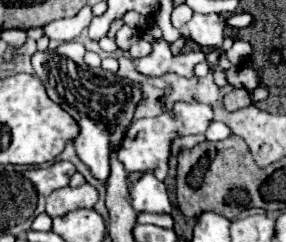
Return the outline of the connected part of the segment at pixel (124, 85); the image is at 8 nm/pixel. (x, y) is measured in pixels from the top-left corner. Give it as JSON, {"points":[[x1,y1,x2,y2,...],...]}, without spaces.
{"points":[[76,40,62,42,54,52,52,50,36,52,32,56,32,66,36,76,46,86,48,96,54,102,58,102,80,124,82,130,74,138,78,158,92,170,96,178,106,180,110,174,110,164,108,164,110,148,120,146,128,126,132,124,132,114,142,94,136,82,128,78,118,78,116,74,100,68,96,70,90,68,82,60,84,52,86,48]]}

